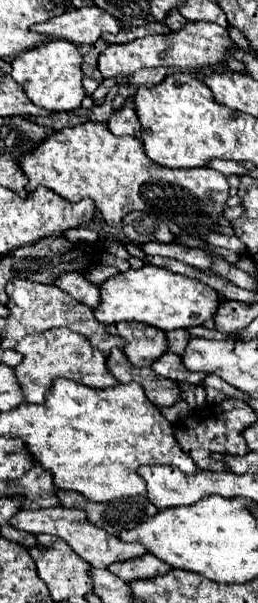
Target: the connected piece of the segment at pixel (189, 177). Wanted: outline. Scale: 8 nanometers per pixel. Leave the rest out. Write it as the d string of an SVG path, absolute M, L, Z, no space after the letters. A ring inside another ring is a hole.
M86 122L56 132L30 156L22 158L28 176L28 192L46 186L70 202L92 198L108 226L120 226L122 218L134 210L158 216L170 232L180 236L204 238L218 232L220 214L228 200L226 176L212 168L170 169L154 164L136 138L116 138L106 124Z

